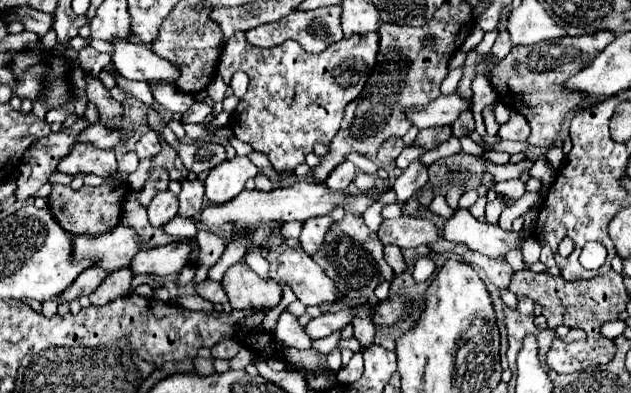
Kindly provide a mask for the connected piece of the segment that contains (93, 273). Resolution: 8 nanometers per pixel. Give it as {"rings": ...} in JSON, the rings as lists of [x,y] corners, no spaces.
{"rings":[[[89,267],[87,271],[83,271],[75,283],[71,283],[71,287],[67,287],[67,291],[63,291],[61,295],[57,295],[57,301],[59,305],[63,303],[71,303],[75,299],[79,299],[81,295],[89,295],[109,273],[103,271],[103,269],[97,269],[97,267]]]}

